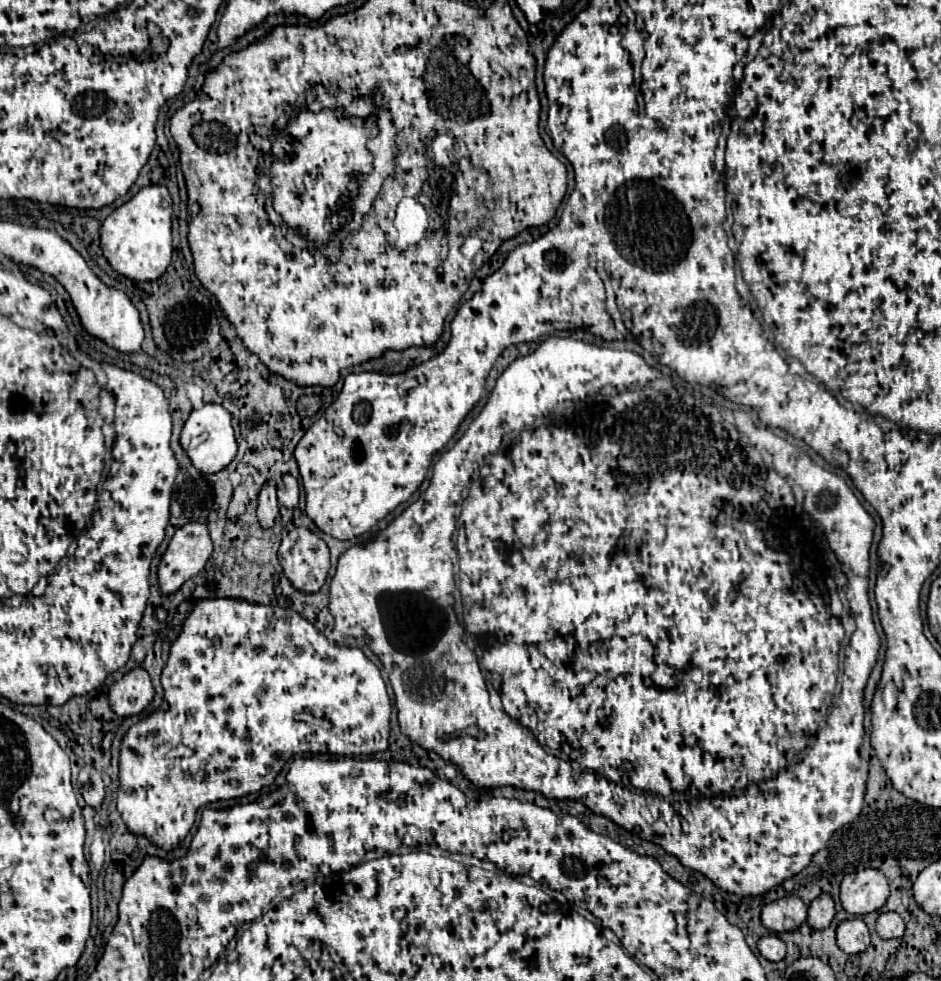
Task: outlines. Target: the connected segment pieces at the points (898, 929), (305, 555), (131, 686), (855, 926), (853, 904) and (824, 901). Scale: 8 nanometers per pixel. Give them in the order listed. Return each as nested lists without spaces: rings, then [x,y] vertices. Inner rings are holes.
[[[880,913],[876,921],[876,933],[882,939],[898,939],[904,935],[904,919],[898,913]]]
[[[306,527],[292,529],[282,539],[278,559],[290,583],[306,593],[316,593],[330,571],[328,545]]]
[[[134,667],[108,687],[108,703],[118,717],[138,715],[154,699],[154,687],[142,667]]]
[[[848,919],[838,925],[838,947],[844,953],[862,953],[870,945],[870,931],[862,919]]]
[[[864,869],[848,873],[840,885],[842,907],[852,915],[866,915],[880,911],[890,897],[888,877],[878,869]]]
[[[822,893],[820,897],[816,897],[810,907],[808,907],[808,923],[814,927],[814,929],[824,929],[832,923],[836,915],[836,909],[834,909],[834,901],[828,893]]]

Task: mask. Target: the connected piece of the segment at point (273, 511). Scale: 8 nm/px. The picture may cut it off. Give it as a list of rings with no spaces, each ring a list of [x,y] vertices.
[[[266,483],[260,489],[260,495],[258,495],[258,519],[260,519],[260,525],[262,527],[272,527],[278,511],[280,511],[280,503],[278,503],[278,497],[276,497],[276,485]]]

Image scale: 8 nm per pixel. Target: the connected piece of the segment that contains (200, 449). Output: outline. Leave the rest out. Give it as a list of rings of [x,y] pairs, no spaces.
[[[206,403],[204,407],[194,409],[182,429],[180,443],[182,443],[182,449],[188,453],[192,465],[200,473],[222,471],[224,467],[230,465],[230,461],[236,457],[236,451],[238,451],[234,427],[232,427],[232,415],[218,403]]]

